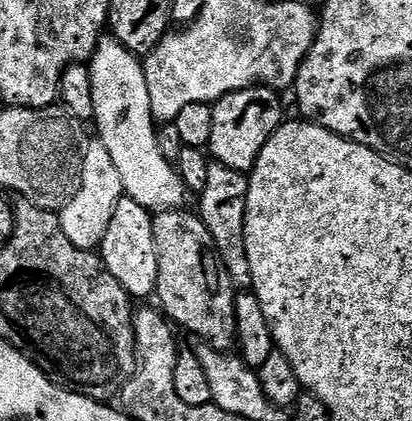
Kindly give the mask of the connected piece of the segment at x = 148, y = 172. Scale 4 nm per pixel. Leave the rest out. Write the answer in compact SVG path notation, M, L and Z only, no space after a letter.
M105 34L97 43L87 67L91 74L91 102L95 102L92 119L92 123L97 124L95 136L103 146L107 146L107 154L111 154L111 159L115 161L119 178L123 181L125 196L139 202L139 206L149 209L153 214L181 208L185 196L187 197L187 189L185 183L181 181L181 175L177 173L174 161L163 158L163 154L159 151L158 125L151 114L151 94L147 94L144 63L133 53L128 52L112 34Z

